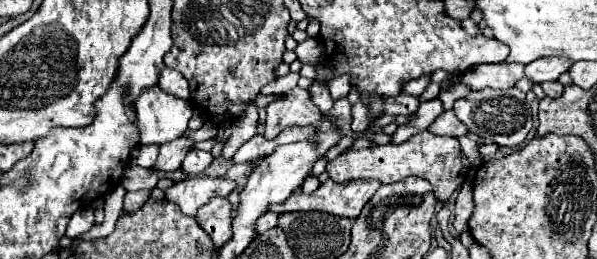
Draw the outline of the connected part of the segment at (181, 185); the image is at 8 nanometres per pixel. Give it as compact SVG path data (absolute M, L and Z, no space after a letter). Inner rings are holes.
M189 178L183 182L175 182L165 190L165 198L175 202L183 214L195 216L197 208L209 202L215 196L227 196L235 184L223 178Z

